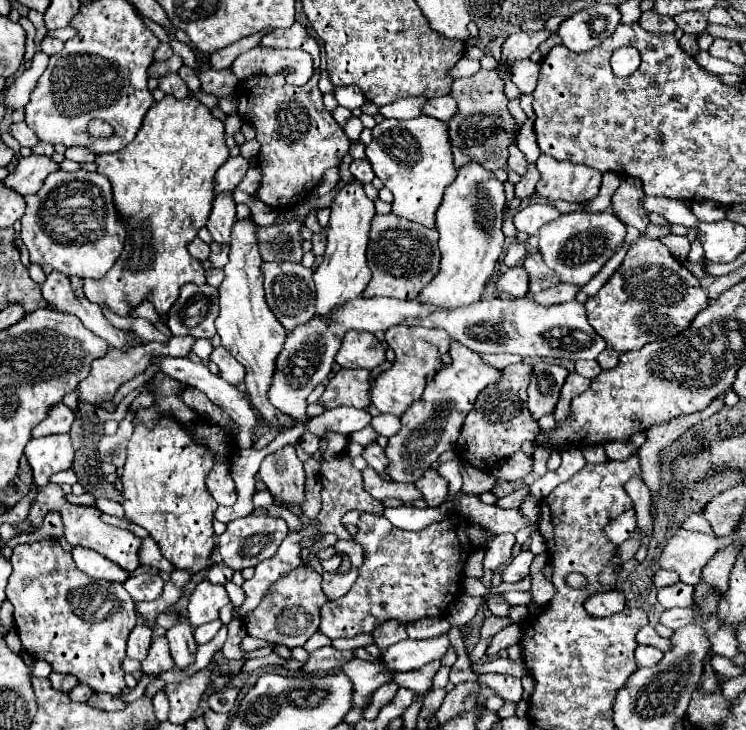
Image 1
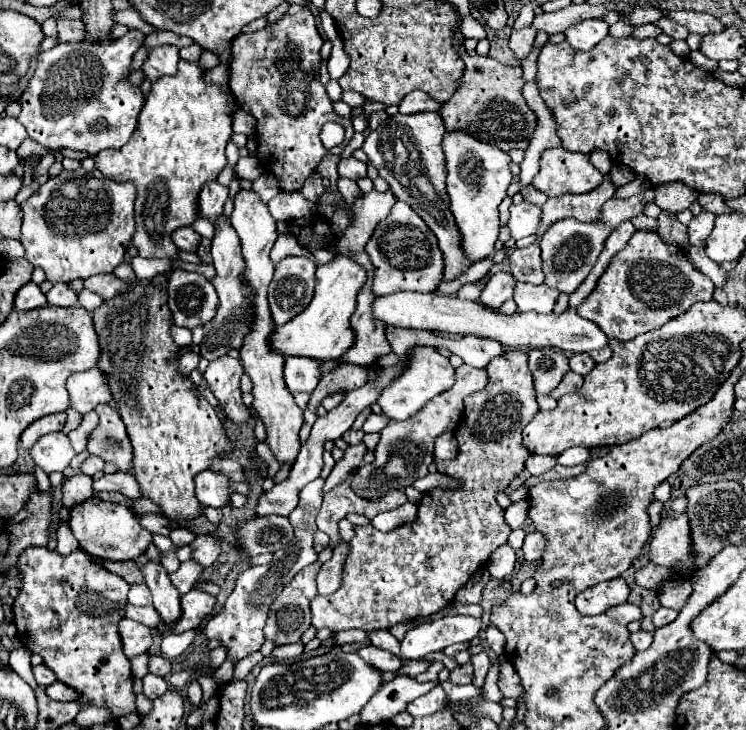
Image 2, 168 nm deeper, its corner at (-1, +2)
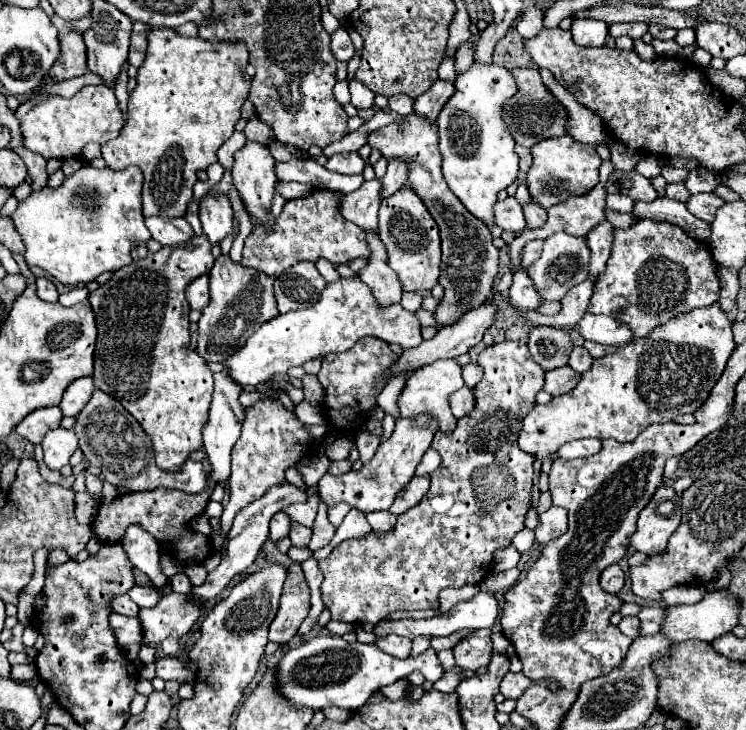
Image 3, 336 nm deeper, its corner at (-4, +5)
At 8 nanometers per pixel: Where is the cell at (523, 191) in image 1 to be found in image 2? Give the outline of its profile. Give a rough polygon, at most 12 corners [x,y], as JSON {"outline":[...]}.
{"outline":[[531,185],[521,189],[525,201],[543,205],[547,201],[543,193],[535,191]]}

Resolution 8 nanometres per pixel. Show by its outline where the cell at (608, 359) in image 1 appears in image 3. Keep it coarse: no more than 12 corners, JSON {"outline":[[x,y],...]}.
{"outline":[[584,342],[592,358],[602,358],[616,350],[614,346]]}

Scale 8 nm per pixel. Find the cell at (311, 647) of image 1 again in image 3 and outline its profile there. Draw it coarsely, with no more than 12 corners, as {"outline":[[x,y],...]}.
{"outline":[[332,620],[326,630],[334,636],[354,632],[354,624],[340,624]]}

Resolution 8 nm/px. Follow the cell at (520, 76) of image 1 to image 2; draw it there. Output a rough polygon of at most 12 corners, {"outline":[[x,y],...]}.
{"outline":[[535,29],[513,31],[509,47],[517,61],[531,51]]}

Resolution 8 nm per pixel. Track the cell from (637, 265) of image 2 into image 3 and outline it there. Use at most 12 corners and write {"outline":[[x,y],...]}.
{"outline":[[668,222],[616,230],[590,314],[636,338],[718,302],[704,242]]}

